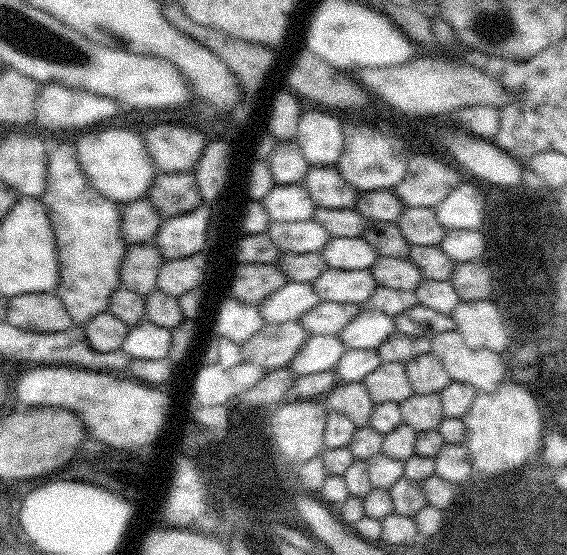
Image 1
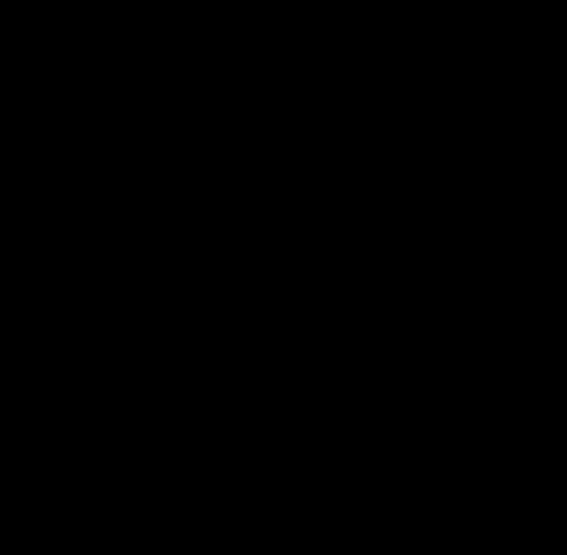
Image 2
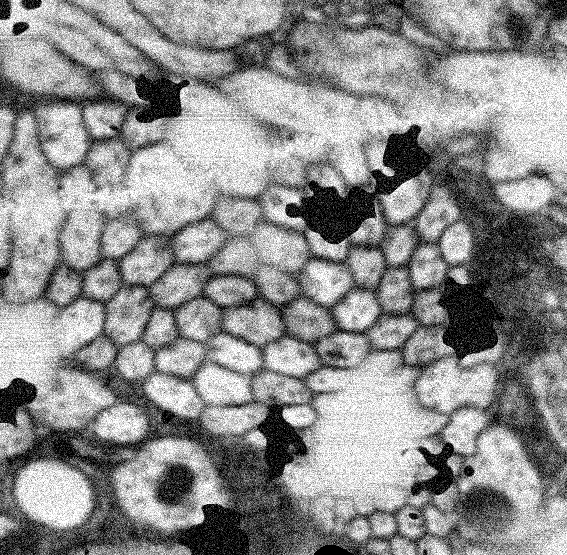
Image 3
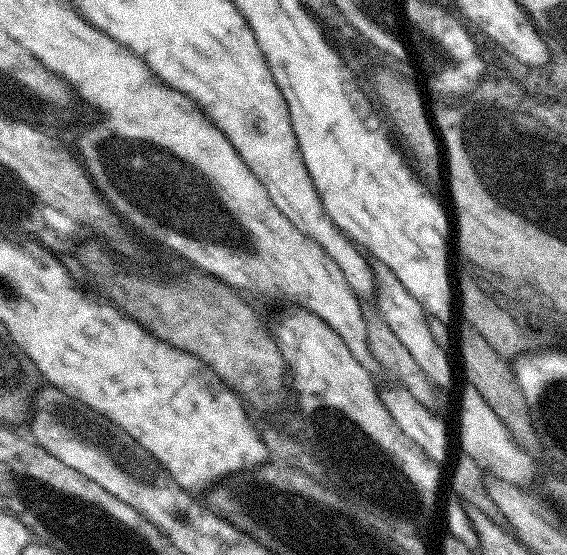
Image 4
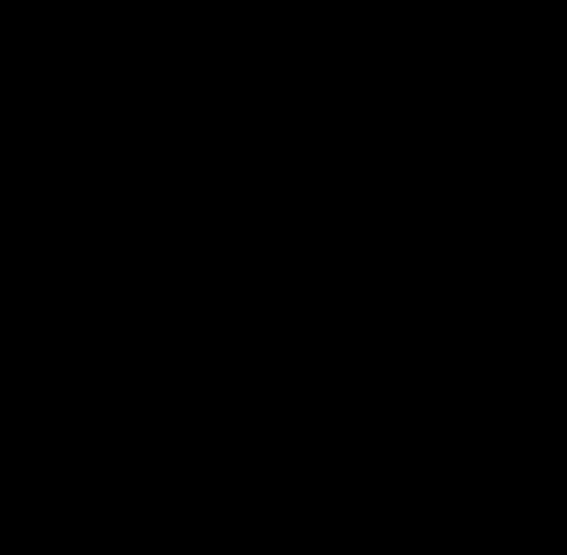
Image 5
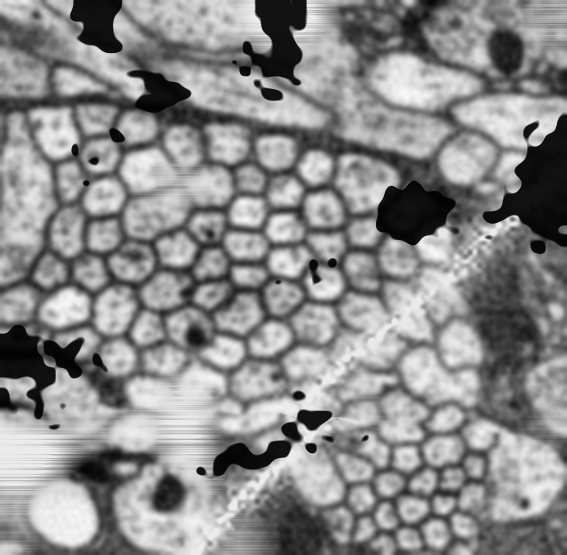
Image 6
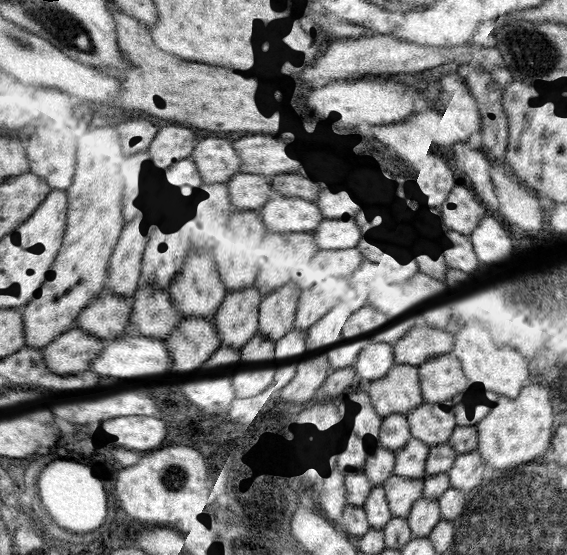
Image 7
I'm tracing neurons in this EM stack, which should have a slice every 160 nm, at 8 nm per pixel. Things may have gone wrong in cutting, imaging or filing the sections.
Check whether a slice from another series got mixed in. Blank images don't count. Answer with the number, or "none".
4

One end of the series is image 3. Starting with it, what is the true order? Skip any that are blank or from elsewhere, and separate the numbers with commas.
3, 6, 1, 7

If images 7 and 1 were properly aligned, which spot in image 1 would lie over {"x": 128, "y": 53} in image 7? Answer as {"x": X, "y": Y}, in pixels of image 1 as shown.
{"x": 171, "y": 36}

